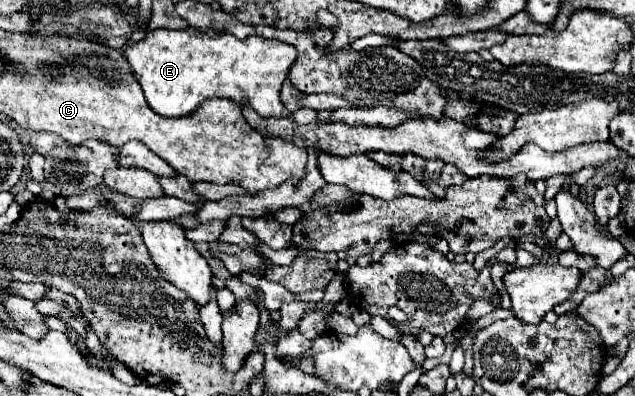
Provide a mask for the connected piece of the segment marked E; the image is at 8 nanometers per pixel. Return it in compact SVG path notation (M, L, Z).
M194 28L150 30L144 40L124 46L124 54L150 108L164 118L190 116L208 98L232 98L234 102L250 106L264 118L280 118L284 112L280 88L296 60L296 48L280 40L262 36L238 40L232 34L210 38Z

